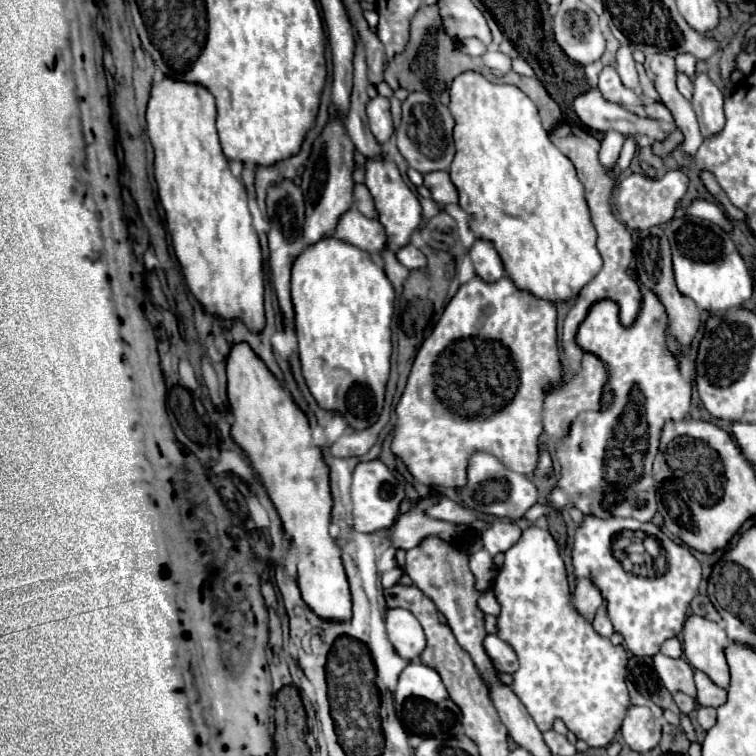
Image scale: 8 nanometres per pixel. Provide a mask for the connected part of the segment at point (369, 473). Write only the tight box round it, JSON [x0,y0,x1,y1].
[351,461,405,533]

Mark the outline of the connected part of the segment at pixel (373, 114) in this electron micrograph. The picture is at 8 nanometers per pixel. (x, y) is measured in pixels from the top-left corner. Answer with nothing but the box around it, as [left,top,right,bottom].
[367,97,393,143]

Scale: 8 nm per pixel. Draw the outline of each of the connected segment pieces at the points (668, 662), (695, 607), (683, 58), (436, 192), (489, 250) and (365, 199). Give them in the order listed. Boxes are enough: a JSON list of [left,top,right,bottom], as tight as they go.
[[653,653,695,699],[691,595,723,623],[675,53,697,77],[423,171,457,207],[469,239,505,283],[353,183,377,219]]

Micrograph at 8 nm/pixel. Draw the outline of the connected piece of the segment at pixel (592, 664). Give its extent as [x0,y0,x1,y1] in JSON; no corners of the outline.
[493,529,631,747]

